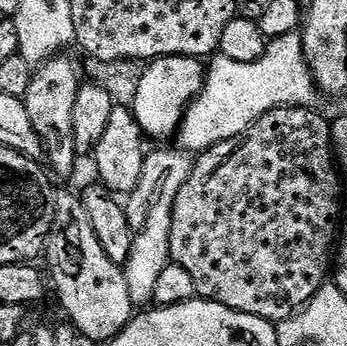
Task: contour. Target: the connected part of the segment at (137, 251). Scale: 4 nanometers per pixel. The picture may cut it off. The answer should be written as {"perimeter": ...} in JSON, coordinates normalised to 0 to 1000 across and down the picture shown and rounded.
{"perimeter":[[[461,431],[452,442],[429,439],[415,457],[409,517],[398,517],[398,540],[375,564],[380,584],[363,601],[375,633],[375,668],[386,676],[386,702],[375,725],[375,749],[352,769],[363,829],[386,853],[398,853],[421,876],[438,870],[444,818],[455,818],[455,795],[490,760],[490,668],[496,665],[496,613],[501,575],[513,575],[513,552],[524,552],[524,529],[548,506],[559,465],[519,431]]]}

